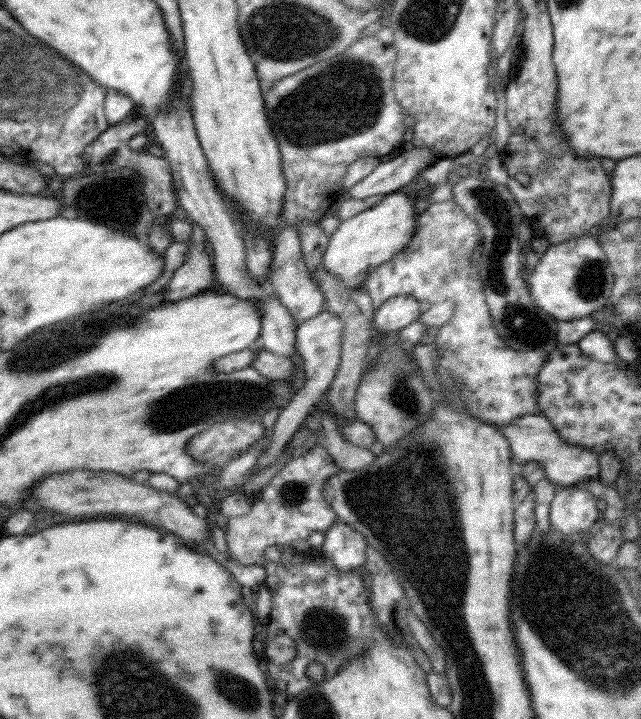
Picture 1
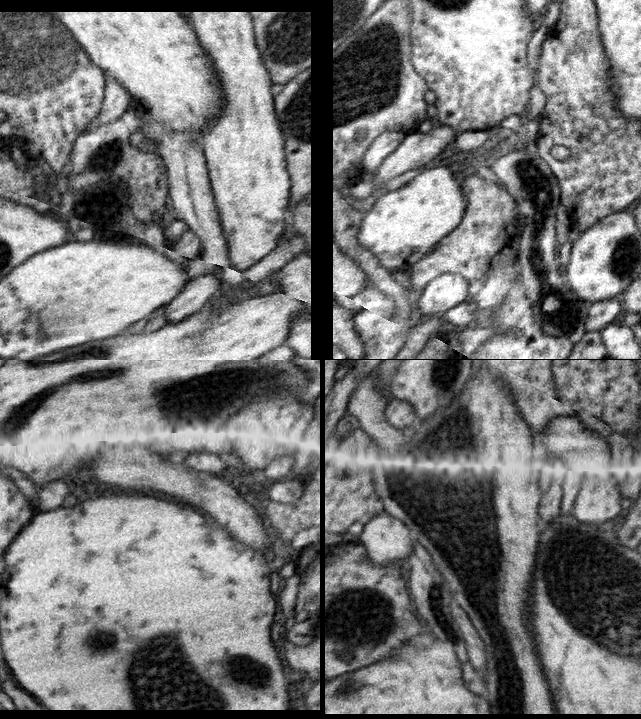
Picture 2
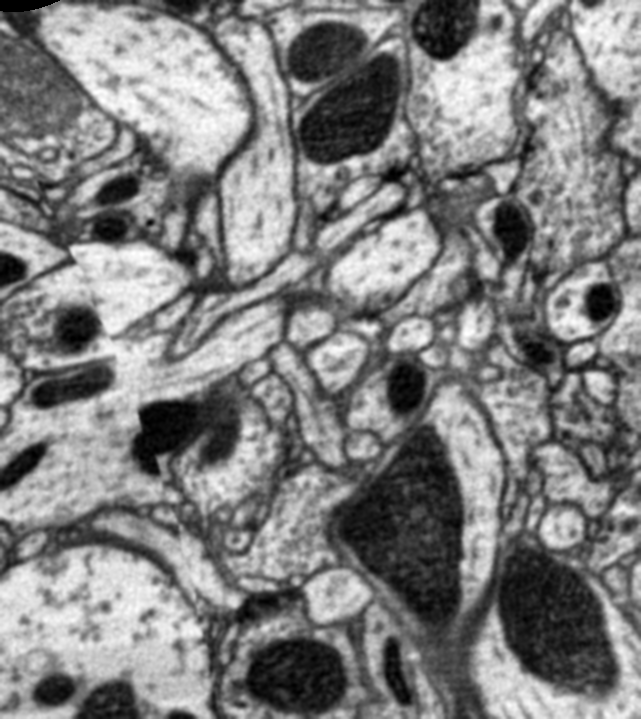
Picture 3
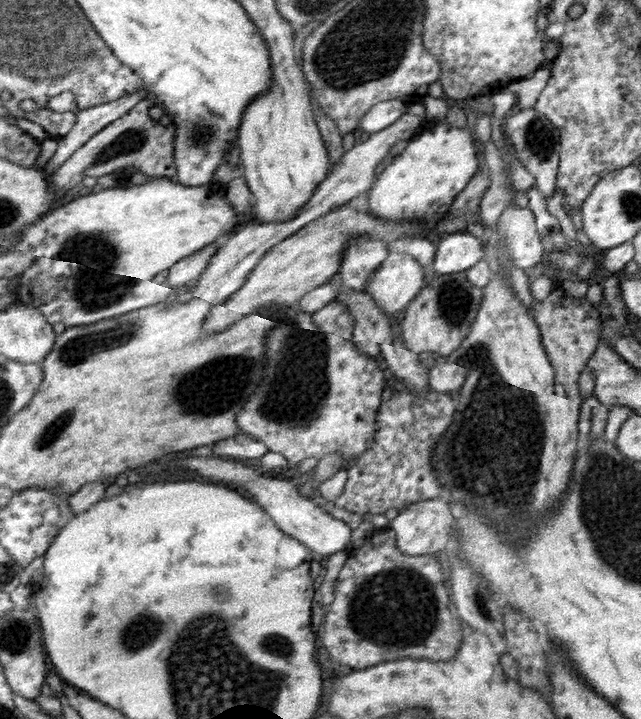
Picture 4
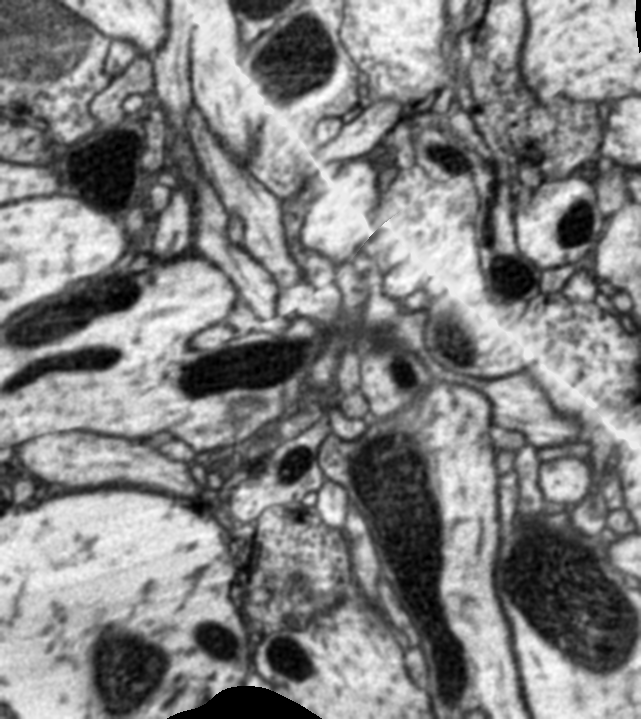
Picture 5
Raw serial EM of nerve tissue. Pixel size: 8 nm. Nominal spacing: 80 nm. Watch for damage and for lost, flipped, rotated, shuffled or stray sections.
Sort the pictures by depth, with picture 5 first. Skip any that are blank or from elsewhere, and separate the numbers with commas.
5, 1, 2, 3, 4

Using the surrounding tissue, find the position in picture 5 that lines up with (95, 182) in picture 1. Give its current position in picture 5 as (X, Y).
(87, 148)

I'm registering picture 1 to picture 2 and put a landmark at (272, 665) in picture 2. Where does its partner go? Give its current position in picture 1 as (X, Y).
(253, 678)

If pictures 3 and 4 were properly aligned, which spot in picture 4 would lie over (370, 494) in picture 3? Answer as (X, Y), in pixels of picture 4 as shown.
(455, 427)

